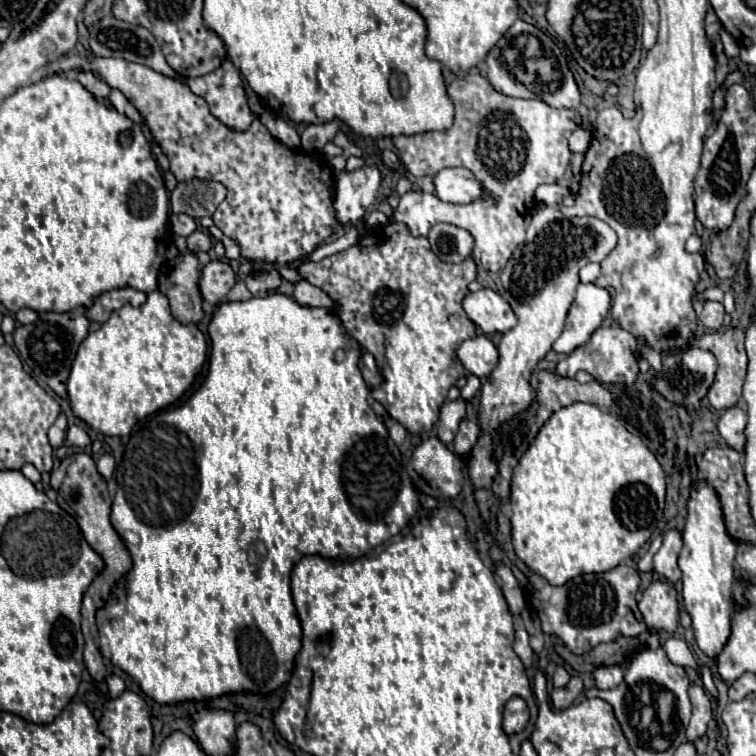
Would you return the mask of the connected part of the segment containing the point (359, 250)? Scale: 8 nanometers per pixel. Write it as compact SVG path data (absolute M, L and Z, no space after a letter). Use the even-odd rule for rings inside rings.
M386 224L370 230L356 246L328 256L320 262L304 262L298 266L304 280L324 290L334 302L336 312L350 338L358 340L370 354L374 354L382 384L370 388L372 396L386 408L386 412L398 420L408 432L420 434L432 430L438 420L438 410L448 396L450 386L464 374L462 364L456 360L456 348L460 342L476 336L476 326L462 310L462 298L468 294L468 282L476 278L474 260L466 258L460 264L448 264L438 260L430 250L426 238L414 238L402 224Z

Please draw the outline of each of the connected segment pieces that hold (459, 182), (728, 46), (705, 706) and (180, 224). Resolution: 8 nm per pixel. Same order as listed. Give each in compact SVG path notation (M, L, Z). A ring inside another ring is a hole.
M444 168L434 176L436 196L452 204L472 204L486 196L482 182L468 168Z
M720 30L720 38L722 38L724 54L726 54L728 58L736 58L736 56L738 56L738 44L736 44L736 40L734 40L726 30Z
M690 682L688 694L692 700L692 718L686 728L686 736L688 736L688 740L694 742L698 736L706 734L706 726L712 720L712 704L710 704L710 698L706 698L702 684L698 684L698 682Z
M178 214L170 218L170 228L176 236L190 236L196 230L196 222L192 216L186 214Z

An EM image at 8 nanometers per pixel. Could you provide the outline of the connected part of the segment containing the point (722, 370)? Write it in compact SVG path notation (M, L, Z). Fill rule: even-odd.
M740 326L740 328L718 330L718 332L704 332L702 336L694 336L692 342L690 342L692 346L708 350L716 356L718 372L716 372L714 384L708 390L708 402L716 410L732 408L742 398L742 384L744 384L744 378L746 378L746 364L748 364L748 356L746 356L746 350L744 350L744 338L746 338L746 326Z

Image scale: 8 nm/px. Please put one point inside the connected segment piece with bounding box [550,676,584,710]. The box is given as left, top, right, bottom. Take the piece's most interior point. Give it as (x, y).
(562, 698)

